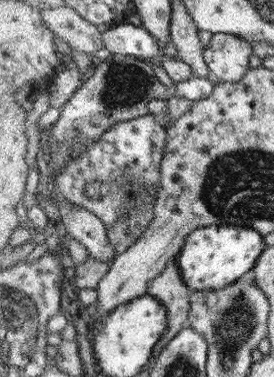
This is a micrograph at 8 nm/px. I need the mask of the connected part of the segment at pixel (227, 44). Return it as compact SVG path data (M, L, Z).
M214 34L203 50L203 59L209 72L217 76L220 82L232 82L240 80L249 71L249 58L252 53L253 45L241 37L232 34Z

